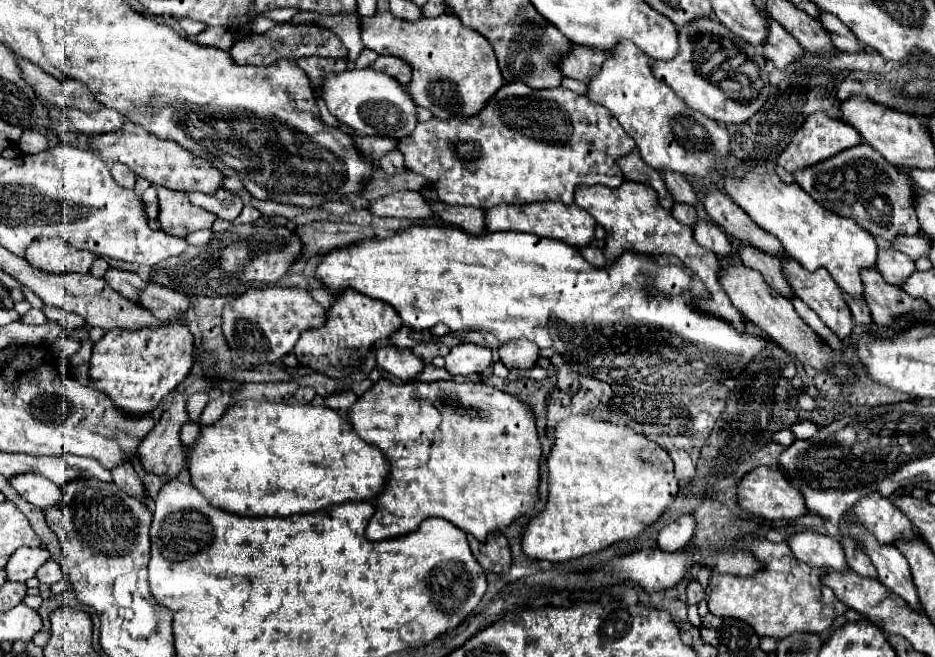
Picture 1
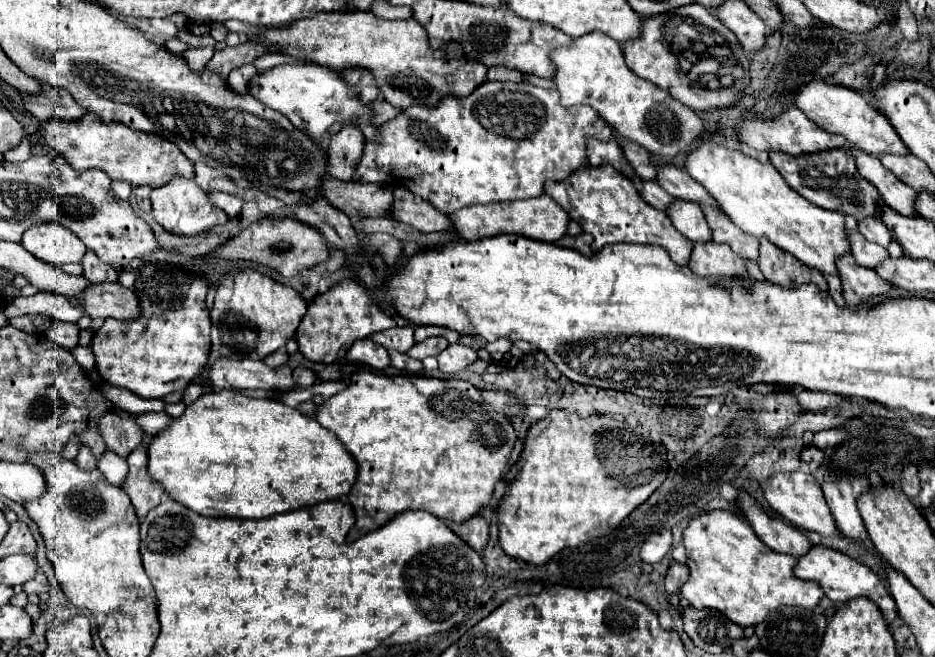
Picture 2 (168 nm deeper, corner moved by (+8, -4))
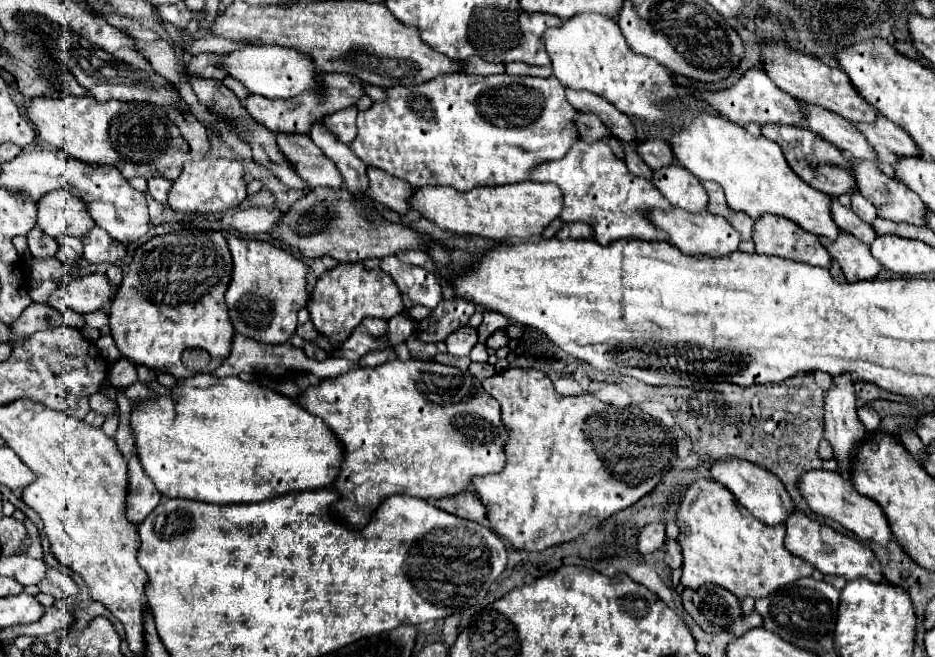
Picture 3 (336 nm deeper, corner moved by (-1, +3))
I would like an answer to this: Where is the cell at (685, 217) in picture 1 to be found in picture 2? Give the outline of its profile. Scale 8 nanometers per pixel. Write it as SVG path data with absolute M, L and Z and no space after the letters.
M645 181L645 183L643 183L641 195L643 195L643 199L645 199L647 203L651 203L653 207L657 207L657 209L663 211L663 213L667 213L669 205L675 201L673 195L669 195L663 187L659 187L659 185L653 183L653 181Z

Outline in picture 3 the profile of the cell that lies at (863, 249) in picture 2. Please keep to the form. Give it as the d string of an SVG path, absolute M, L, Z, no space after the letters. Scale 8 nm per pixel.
M832 200L832 220L836 222L838 228L854 234L856 238L860 238L864 244L872 244L876 238L876 232L870 228L870 224L866 224L864 220L860 220L858 216L854 216L852 208L842 206L838 200Z

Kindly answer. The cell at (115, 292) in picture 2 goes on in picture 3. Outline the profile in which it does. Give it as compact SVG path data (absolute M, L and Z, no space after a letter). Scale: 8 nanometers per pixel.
M84 274L78 278L70 278L68 282L58 284L58 288L50 294L46 304L64 312L66 308L86 314L108 306L108 300L114 298L116 288L110 286L106 274Z

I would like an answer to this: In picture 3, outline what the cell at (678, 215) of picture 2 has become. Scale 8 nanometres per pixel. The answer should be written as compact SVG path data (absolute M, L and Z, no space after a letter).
M678 164L654 170L654 186L670 200L672 206L684 208L688 212L700 212L708 204L708 194L700 180Z

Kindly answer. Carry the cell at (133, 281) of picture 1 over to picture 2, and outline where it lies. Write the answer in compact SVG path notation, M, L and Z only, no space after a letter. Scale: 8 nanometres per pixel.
M87 251L83 261L81 261L83 269L85 269L85 279L89 279L91 283L117 283L119 273L113 269L113 265L101 263L101 259L97 259L97 255L93 255L93 251Z

